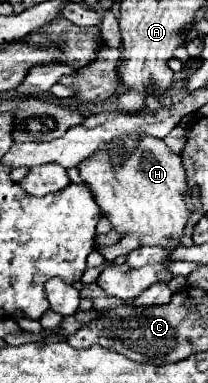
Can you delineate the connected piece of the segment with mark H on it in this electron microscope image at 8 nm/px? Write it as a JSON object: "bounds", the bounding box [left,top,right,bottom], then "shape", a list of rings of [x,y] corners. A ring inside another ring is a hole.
{"bounds":[77,137,191,261],"shape":[[[141,137],[137,149],[133,149],[121,165],[113,167],[109,151],[99,149],[93,157],[81,161],[77,169],[103,215],[113,223],[113,229],[125,235],[117,245],[97,248],[105,261],[113,261],[115,257],[127,255],[131,249],[143,245],[161,245],[169,249],[179,245],[183,227],[191,215],[185,205],[185,197],[181,195],[187,187],[185,169],[181,165],[181,157],[175,155],[161,139]]]}

